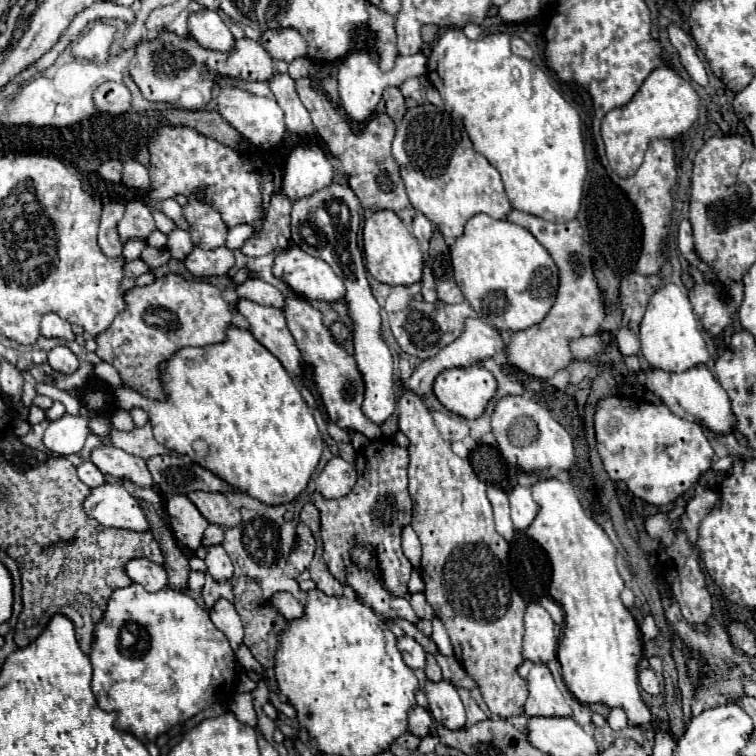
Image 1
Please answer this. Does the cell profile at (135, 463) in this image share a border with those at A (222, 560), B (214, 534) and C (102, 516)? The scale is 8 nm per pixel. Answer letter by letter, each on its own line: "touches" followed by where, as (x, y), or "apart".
A: apart
B: apart
C: touches (115, 479)

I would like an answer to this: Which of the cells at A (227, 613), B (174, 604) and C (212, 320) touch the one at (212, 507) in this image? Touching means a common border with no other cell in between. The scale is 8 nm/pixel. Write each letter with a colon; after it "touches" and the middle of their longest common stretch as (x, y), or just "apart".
A: apart
B: apart
C: apart

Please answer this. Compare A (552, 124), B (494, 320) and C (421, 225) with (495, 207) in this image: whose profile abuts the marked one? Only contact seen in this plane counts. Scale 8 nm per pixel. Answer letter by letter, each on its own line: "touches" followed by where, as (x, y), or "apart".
A: touches (482, 154)
B: touches (475, 215)
C: touches (428, 218)

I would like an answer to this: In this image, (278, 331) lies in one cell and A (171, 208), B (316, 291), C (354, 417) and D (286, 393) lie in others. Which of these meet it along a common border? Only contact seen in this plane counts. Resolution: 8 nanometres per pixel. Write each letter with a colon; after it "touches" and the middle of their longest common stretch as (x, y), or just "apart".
A: apart
B: apart
C: touches (292, 336)
D: touches (271, 353)

